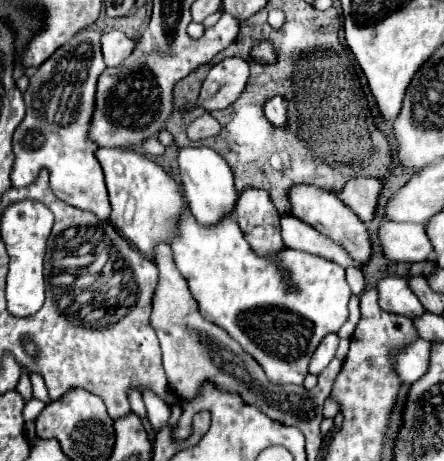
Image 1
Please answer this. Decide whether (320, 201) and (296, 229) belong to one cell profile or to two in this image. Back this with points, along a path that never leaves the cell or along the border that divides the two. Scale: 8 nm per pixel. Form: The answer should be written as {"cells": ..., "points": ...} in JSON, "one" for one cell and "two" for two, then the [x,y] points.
{"cells":"two","points":[[289,213],[298,220],[302,220],[302,222],[328,235]]}

